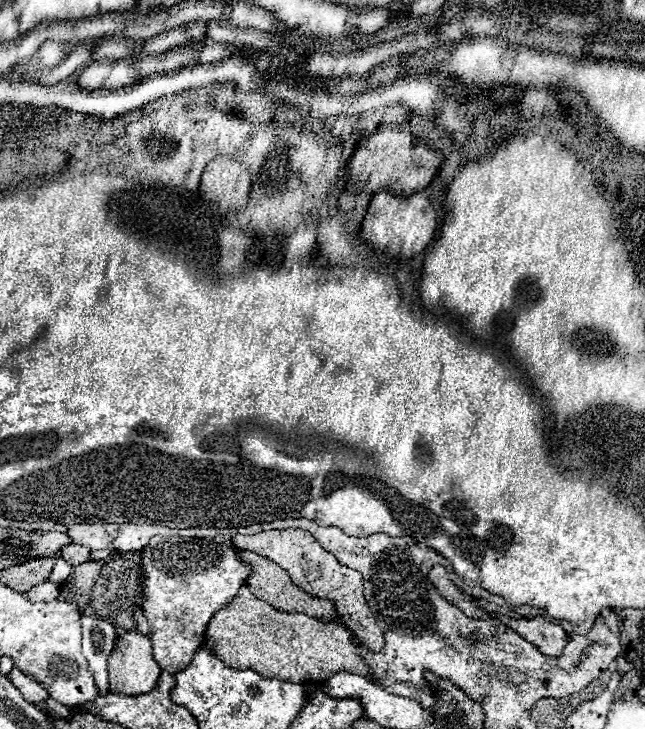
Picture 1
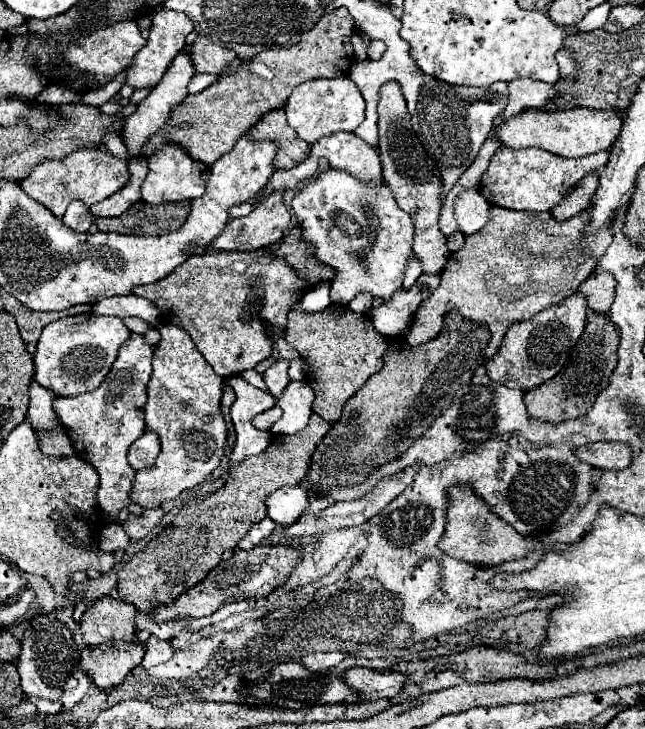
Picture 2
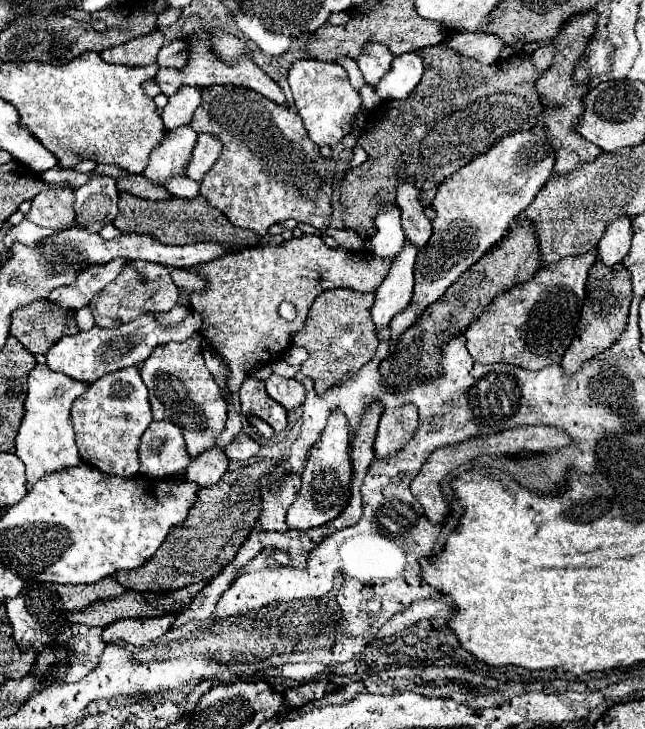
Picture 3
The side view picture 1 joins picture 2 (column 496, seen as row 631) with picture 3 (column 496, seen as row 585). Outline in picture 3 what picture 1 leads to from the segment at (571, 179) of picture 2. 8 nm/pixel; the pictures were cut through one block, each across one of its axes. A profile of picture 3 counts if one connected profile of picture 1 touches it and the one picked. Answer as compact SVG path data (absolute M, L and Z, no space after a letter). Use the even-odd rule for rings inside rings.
M516 132L499 140L482 156L454 172L432 200L436 218L434 232L426 248L418 252L416 284L412 302L390 322L390 340L400 338L450 284L454 284L470 266L474 266L510 228L510 222L534 200L554 170L554 148L544 142L544 136L534 132Z

